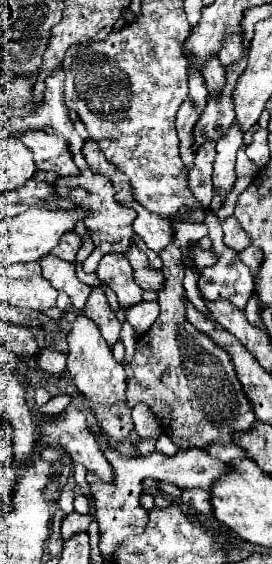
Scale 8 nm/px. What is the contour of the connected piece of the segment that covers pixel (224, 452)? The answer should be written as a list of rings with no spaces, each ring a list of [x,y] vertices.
[[[236,444],[236,446],[208,446],[206,450],[210,450],[210,454],[214,454],[216,458],[222,458],[224,462],[230,462],[234,458],[248,458],[248,452]]]

